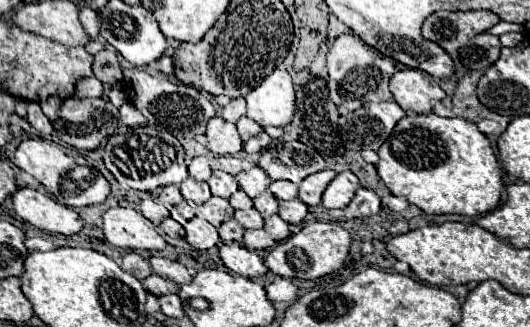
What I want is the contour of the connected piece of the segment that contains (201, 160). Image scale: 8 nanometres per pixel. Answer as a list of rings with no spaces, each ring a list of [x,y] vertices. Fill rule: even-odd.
[[[197,156],[192,159],[192,163],[188,165],[188,172],[190,176],[198,181],[208,181],[212,175],[210,167],[210,159],[208,157]]]

